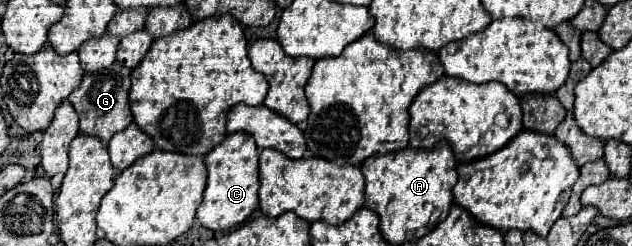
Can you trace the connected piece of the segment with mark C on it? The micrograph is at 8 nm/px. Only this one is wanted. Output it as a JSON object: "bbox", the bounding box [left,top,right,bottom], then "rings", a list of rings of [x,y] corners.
{"bbox":[197,132,259,230],"rings":[[[237,132],[227,136],[217,148],[205,156],[207,166],[207,188],[203,202],[197,208],[197,220],[209,230],[229,230],[243,224],[251,212],[259,206],[259,150],[251,134]]]}

